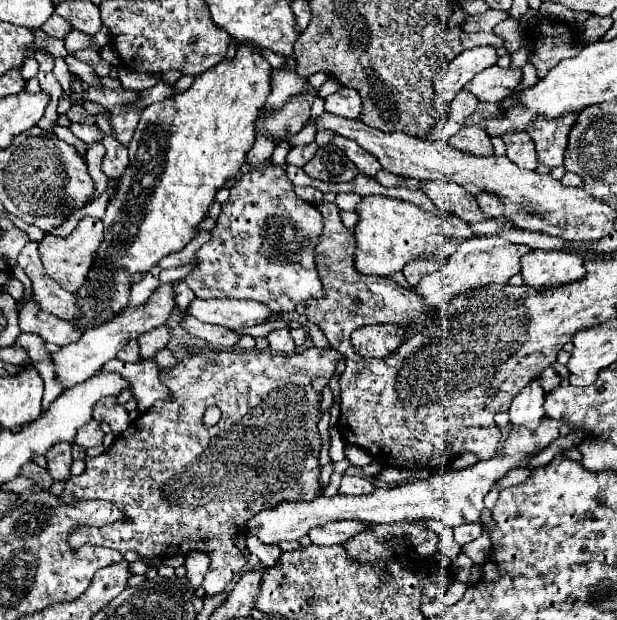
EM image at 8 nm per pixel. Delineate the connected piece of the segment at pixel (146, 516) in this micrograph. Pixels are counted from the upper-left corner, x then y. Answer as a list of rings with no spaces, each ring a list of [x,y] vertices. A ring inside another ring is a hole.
[[[310,347],[300,355],[274,355],[268,351],[258,351],[258,353],[250,353],[250,351],[208,351],[202,355],[194,355],[188,359],[182,359],[176,363],[176,367],[166,369],[160,373],[164,385],[170,389],[172,399],[166,403],[154,403],[154,407],[146,413],[142,413],[138,419],[134,419],[130,423],[130,427],[126,431],[122,431],[122,435],[118,435],[112,443],[112,447],[108,451],[104,451],[98,457],[86,457],[86,469],[82,475],[78,477],[70,477],[64,485],[62,491],[62,501],[66,505],[70,505],[70,499],[106,499],[110,503],[114,503],[122,513],[124,519],[118,523],[110,523],[104,525],[100,529],[90,529],[90,527],[82,527],[82,529],[74,529],[74,533],[70,533],[70,549],[80,549],[82,545],[100,545],[100,547],[110,547],[110,549],[118,549],[120,553],[126,551],[136,551],[144,557],[176,557],[176,555],[188,555],[190,551],[202,551],[210,557],[210,569],[206,573],[204,579],[204,589],[206,595],[216,595],[220,591],[226,589],[226,585],[234,579],[236,573],[240,573],[244,569],[244,565],[248,563],[248,557],[243,556],[240,550],[234,545],[232,537],[238,533],[242,533],[248,525],[248,521],[264,509],[276,507],[282,501],[312,501],[318,497],[318,477],[320,477],[320,467],[314,465],[318,463],[318,455],[320,455],[320,433],[318,433],[318,421],[322,417],[320,411],[320,401],[322,401],[322,389],[324,385],[330,381],[330,377],[334,375],[336,363],[338,359],[342,359],[342,353],[332,351],[330,347],[320,349],[320,347]],[[206,407],[218,407],[222,411],[220,421],[214,427],[204,427],[202,425],[202,413]]]

